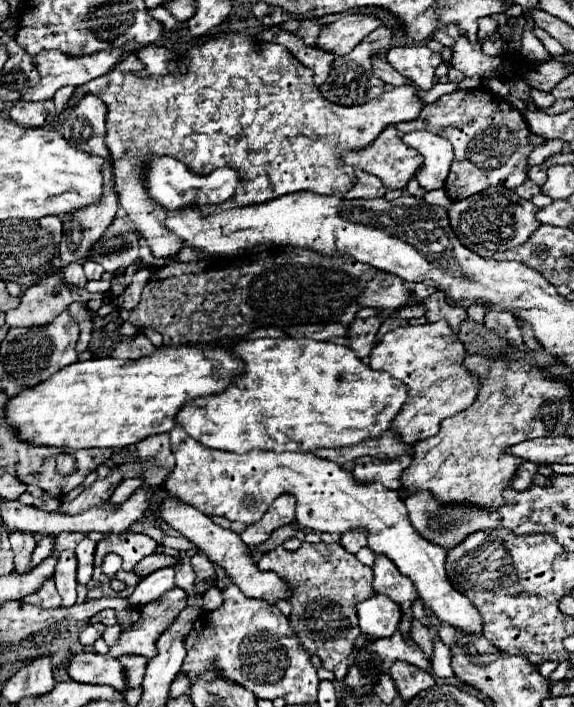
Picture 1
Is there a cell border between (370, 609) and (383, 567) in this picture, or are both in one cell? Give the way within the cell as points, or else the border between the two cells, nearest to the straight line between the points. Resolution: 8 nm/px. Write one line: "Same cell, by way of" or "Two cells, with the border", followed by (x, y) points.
Two cells, with the border (375, 593), (386, 595), (390, 600), (399, 604), (402, 617), (397, 631)

